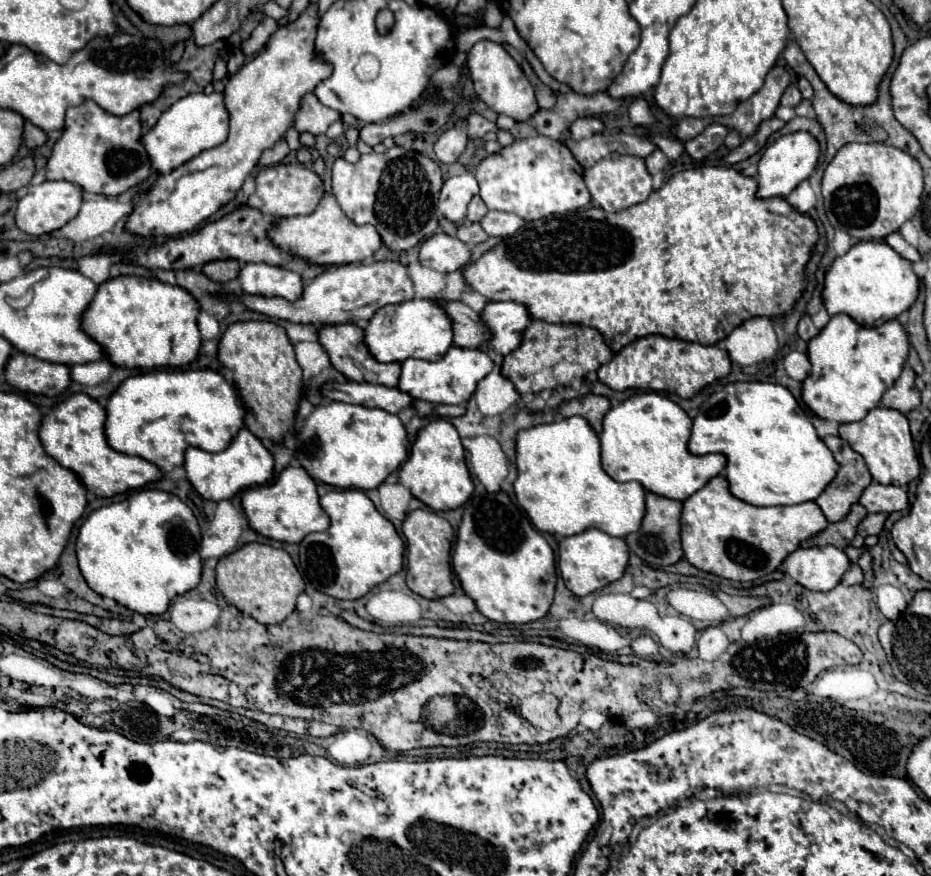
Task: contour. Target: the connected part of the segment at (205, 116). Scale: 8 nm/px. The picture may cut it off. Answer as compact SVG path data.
M222 92L188 94L188 96L180 98L160 116L158 124L142 138L142 142L148 150L148 156L152 158L152 166L160 174L168 174L174 168L178 168L184 162L198 156L200 152L222 144L228 136L228 116L230 114L224 106Z

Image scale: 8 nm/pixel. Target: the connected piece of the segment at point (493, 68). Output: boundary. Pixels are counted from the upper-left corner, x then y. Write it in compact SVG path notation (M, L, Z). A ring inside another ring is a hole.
M482 40L472 46L468 52L468 70L474 80L474 90L482 102L486 102L494 112L512 116L516 122L524 122L536 114L536 96L534 88L524 76L522 68L514 58L496 42Z

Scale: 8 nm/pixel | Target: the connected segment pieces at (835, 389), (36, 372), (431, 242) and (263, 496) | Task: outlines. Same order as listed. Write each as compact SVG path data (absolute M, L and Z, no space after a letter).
M836 314L822 332L808 342L812 372L802 382L802 398L824 420L840 424L856 422L880 404L886 390L884 382L888 382L888 386L896 382L908 358L908 350L908 332L898 320L888 320L878 328L866 328L848 314Z
M14 352L6 366L6 380L22 392L58 396L70 386L70 366Z
M434 234L424 240L420 248L420 264L438 272L456 272L462 270L472 256L472 248L460 242L456 236Z
M288 466L272 484L248 488L242 494L242 508L246 512L250 526L258 534L278 542L300 544L308 534L324 532L330 526L328 514L318 504L316 482L310 478L310 474L302 466L298 468Z

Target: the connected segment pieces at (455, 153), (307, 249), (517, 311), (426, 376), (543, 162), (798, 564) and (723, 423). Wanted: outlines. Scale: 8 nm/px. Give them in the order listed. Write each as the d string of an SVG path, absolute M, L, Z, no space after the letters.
M466 122L456 124L454 128L446 130L438 140L436 140L436 158L440 164L454 164L460 154L466 150L468 136L466 136Z
M326 194L318 208L308 216L292 216L282 218L274 224L268 236L284 250L308 260L310 264L352 264L364 262L374 256L374 252L382 246L382 238L372 224L354 224L340 208L332 194Z
M490 302L482 312L484 322L492 330L492 342L488 342L490 350L506 356L516 350L522 342L524 330L528 328L532 316L524 304L518 302Z
M452 346L446 356L438 362L408 358L402 362L402 374L398 382L398 390L410 394L414 400L428 400L432 404L466 404L476 390L476 384L492 372L492 358L486 350L470 350Z
M548 136L518 140L500 154L484 158L474 170L474 176L480 184L480 198L488 210L512 212L528 222L588 206L592 196L582 174L584 168L574 160L568 146Z
M836 546L822 548L798 548L784 560L784 570L798 584L814 592L832 590L850 568L850 560L844 550Z
M734 382L720 392L714 392L694 418L688 450L692 454L724 454L728 458L726 478L732 494L752 506L790 506L816 500L840 468L792 392L770 382Z

